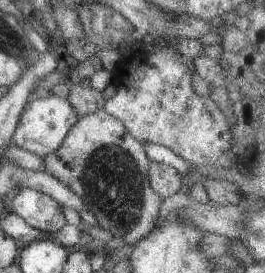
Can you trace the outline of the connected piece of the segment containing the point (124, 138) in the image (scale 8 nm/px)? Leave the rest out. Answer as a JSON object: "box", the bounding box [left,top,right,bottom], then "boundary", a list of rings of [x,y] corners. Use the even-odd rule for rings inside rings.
{"box":[43,109,164,243],"boundary":[[[104,109],[96,114],[88,114],[78,119],[78,122],[68,132],[62,144],[43,157],[46,174],[54,176],[68,186],[76,196],[83,198],[89,206],[89,211],[96,216],[98,226],[112,233],[114,238],[122,238],[124,243],[136,243],[144,236],[148,236],[158,225],[160,206],[164,199],[152,190],[149,178],[151,159],[146,154],[145,146],[136,138],[132,138],[120,119],[114,118]]]}

